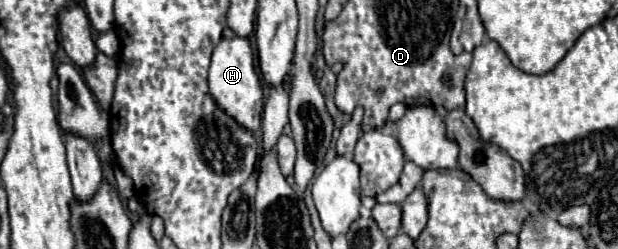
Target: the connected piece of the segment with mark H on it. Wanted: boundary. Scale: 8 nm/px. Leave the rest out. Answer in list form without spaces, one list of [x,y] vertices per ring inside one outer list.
[[[231,37],[221,39],[213,51],[211,67],[209,67],[209,91],[211,97],[231,115],[239,125],[255,131],[261,127],[261,113],[263,113],[263,87],[255,67],[253,49],[249,37]]]

